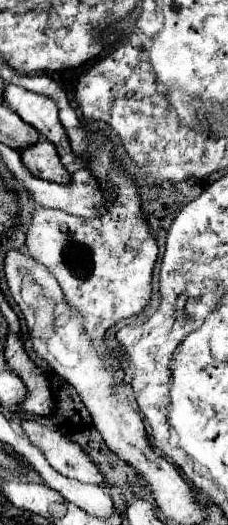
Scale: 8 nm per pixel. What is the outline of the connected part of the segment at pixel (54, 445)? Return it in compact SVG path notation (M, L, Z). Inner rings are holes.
M23 420L23 430L27 432L29 440L43 452L47 462L61 472L67 478L79 480L83 484L95 484L95 486L109 486L109 482L103 478L99 466L83 452L83 448L67 440L59 430L51 430L37 420Z

